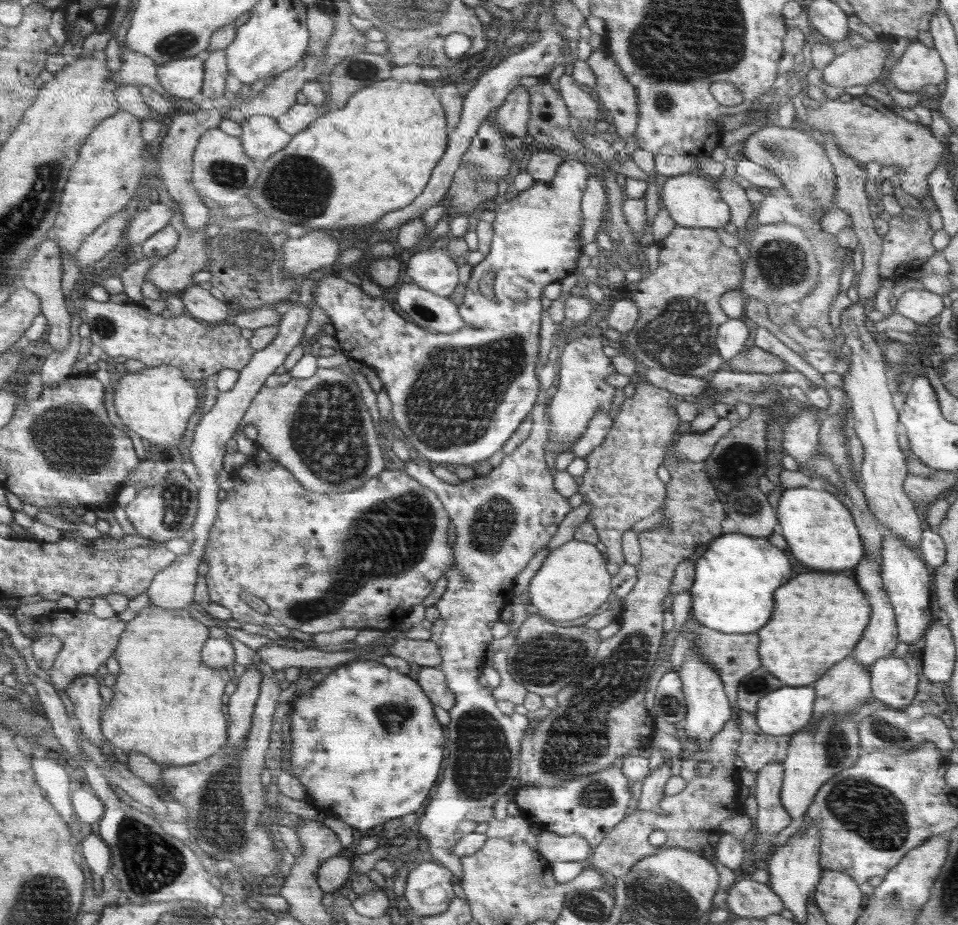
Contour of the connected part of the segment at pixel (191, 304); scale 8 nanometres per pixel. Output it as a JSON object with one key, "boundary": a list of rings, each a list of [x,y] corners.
{"boundary":[[[194,284],[183,292],[180,292],[185,310],[194,318],[206,323],[217,324],[228,316],[228,309],[223,301],[216,299],[209,290]]]}

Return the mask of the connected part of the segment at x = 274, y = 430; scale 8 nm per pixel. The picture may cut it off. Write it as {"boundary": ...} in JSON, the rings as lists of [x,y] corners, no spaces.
{"boundary":[[[317,368],[310,378],[290,378],[278,388],[263,386],[254,396],[240,427],[254,425],[258,429],[255,442],[272,456],[272,460],[284,466],[306,490],[315,493],[342,494],[361,488],[384,470],[384,458],[376,440],[376,430],[368,408],[362,402],[360,388],[346,372],[328,372]]]}

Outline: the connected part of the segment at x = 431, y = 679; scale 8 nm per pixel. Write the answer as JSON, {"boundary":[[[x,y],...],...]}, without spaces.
{"boundary":[[[420,666],[418,682],[424,687],[424,691],[434,704],[450,710],[456,704],[457,699],[445,679],[445,673],[437,667]]]}

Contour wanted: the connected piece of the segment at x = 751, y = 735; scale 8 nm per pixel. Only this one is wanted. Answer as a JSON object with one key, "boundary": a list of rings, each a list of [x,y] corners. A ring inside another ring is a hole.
{"boundary":[[[741,708],[736,716],[742,736],[737,756],[744,761],[744,768],[758,772],[769,762],[781,763],[787,755],[791,735],[774,736],[760,730],[755,714]]]}

